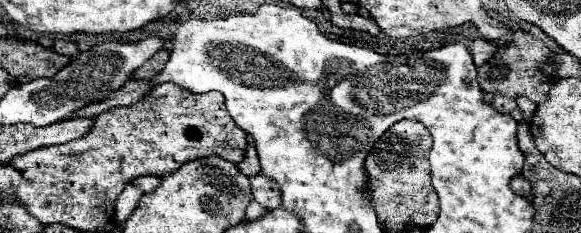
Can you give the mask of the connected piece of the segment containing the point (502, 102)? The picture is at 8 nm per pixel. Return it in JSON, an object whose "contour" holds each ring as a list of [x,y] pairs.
{"contour":[[[495,95],[493,101],[491,101],[491,105],[493,105],[499,113],[511,115],[515,121],[523,121],[523,113],[521,113],[521,109],[517,107],[515,99],[509,99],[509,97],[503,97],[503,95]]]}

